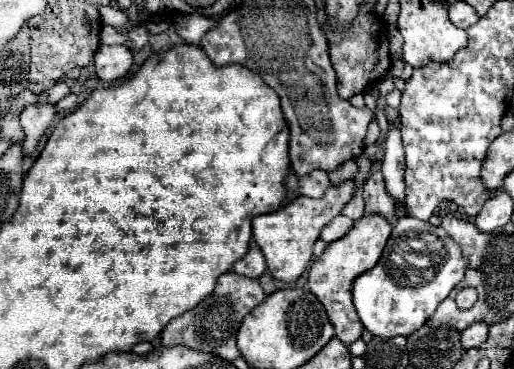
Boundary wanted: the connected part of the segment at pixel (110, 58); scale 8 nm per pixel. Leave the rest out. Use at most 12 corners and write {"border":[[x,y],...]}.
{"border":[[100,45],[96,75],[116,81],[132,67],[124,45]]}

